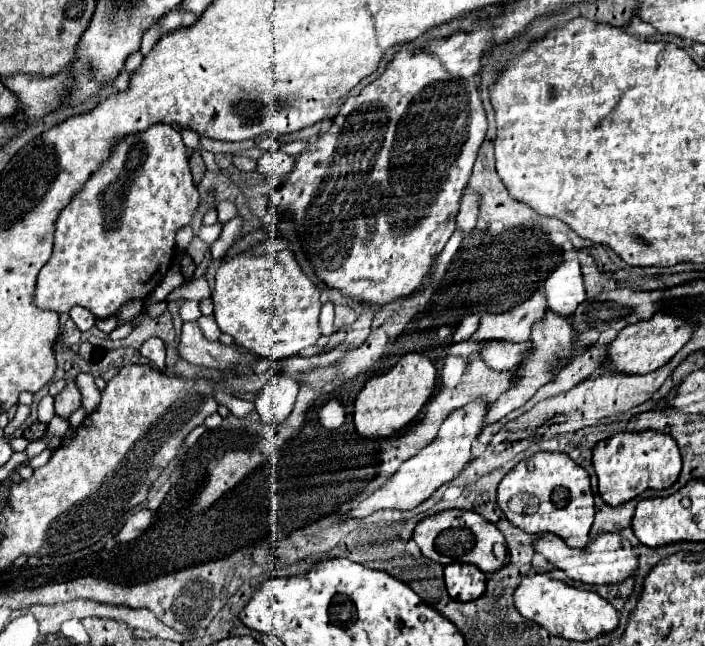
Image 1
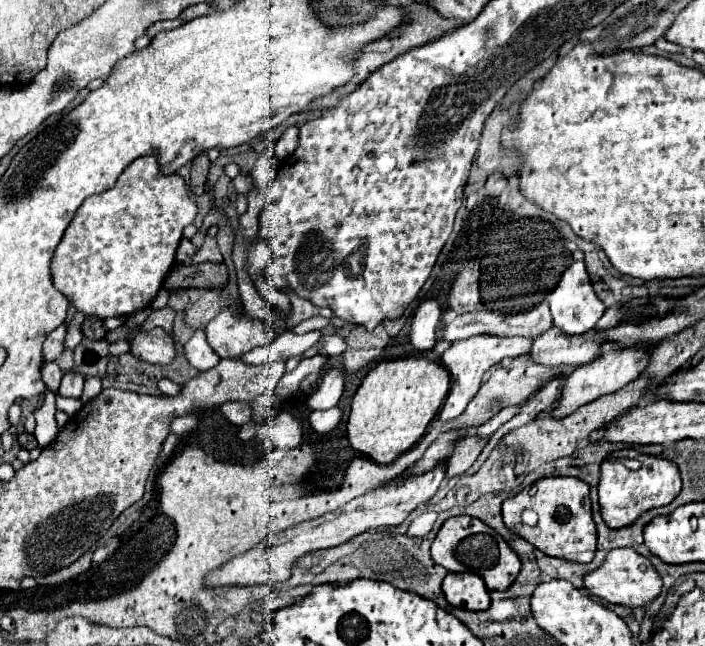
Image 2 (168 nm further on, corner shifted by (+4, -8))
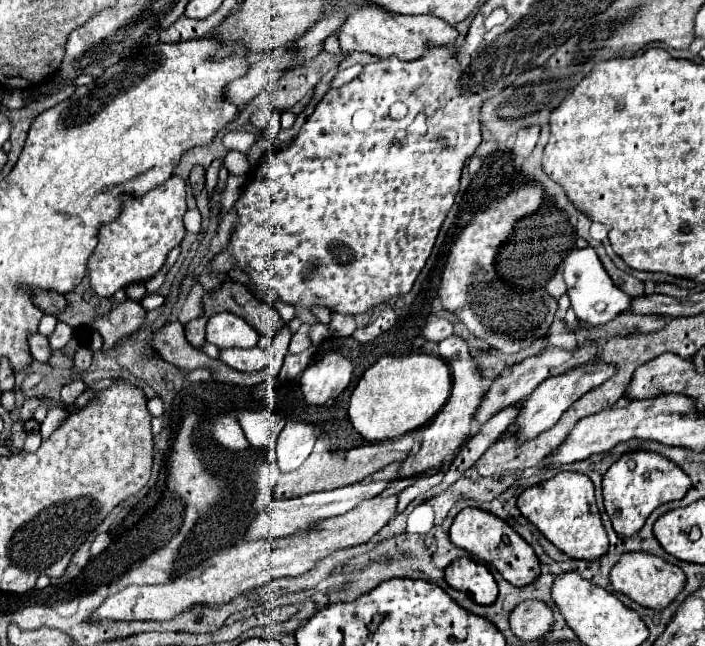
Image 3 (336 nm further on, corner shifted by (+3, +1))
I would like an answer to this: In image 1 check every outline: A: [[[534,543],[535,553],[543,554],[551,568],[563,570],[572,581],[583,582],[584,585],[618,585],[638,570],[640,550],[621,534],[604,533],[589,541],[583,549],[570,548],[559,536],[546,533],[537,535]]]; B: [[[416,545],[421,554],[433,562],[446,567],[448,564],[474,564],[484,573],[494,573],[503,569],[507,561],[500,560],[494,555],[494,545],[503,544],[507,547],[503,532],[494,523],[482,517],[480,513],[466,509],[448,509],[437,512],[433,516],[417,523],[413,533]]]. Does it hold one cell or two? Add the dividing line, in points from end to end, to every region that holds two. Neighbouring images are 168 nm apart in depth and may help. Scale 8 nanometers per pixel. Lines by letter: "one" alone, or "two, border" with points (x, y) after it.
A: one
B: one

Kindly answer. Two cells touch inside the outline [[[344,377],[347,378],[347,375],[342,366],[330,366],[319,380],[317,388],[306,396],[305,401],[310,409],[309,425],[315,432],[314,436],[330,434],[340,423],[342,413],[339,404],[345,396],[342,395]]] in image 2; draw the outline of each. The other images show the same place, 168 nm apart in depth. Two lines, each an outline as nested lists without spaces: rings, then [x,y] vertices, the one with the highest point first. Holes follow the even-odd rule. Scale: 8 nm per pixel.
[[[338,365],[338,368],[328,367],[327,372],[319,380],[317,388],[305,398],[310,411],[327,410],[327,408],[339,405],[345,396],[345,394],[342,395],[344,377],[347,378],[347,375],[342,366]]]
[[[339,405],[333,406],[333,408],[327,408],[327,410],[314,410],[309,414],[309,425],[315,432],[314,436],[324,436],[324,434],[330,434],[337,428],[341,421],[341,408]]]

